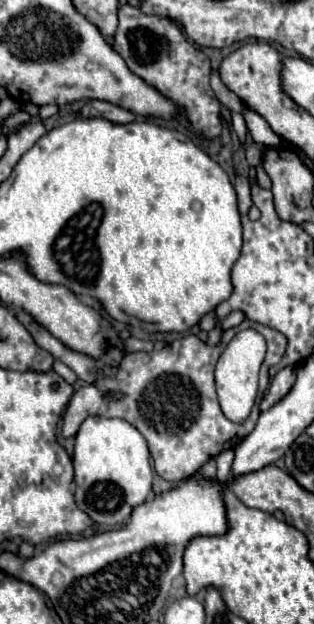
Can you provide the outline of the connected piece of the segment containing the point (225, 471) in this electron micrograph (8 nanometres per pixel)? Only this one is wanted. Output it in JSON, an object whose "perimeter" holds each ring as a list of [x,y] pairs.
{"perimeter":[[[224,450],[220,452],[214,460],[216,460],[216,466],[218,466],[218,480],[220,482],[226,482],[228,476],[230,476],[230,464],[232,464],[232,458],[234,458],[234,452],[232,450]]]}

